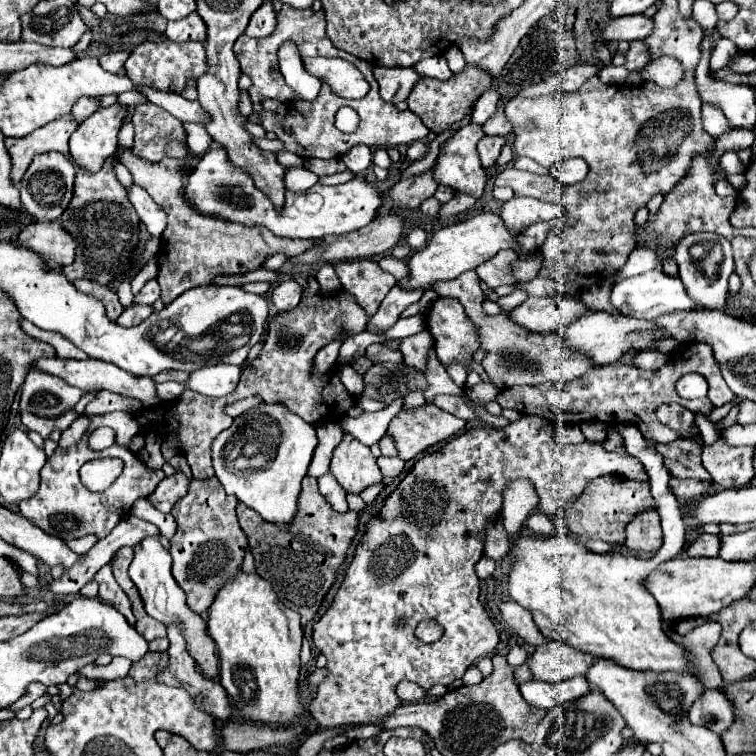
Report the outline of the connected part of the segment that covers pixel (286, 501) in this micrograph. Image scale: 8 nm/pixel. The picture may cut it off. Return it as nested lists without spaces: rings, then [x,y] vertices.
[[[266,405],[252,407],[250,411],[242,413],[238,419],[234,419],[234,425],[226,431],[222,431],[214,445],[212,445],[212,463],[216,477],[224,485],[228,495],[234,495],[238,501],[246,503],[250,509],[260,513],[264,521],[270,523],[282,523],[288,525],[294,521],[298,511],[298,495],[302,491],[302,479],[308,473],[308,465],[312,461],[314,449],[316,449],[316,431],[314,425],[302,421],[298,415],[290,413],[282,405]]]

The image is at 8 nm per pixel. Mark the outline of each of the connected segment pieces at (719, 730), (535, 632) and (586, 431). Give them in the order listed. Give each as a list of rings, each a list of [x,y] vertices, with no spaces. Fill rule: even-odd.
[[[704,687],[700,699],[696,699],[690,707],[690,721],[694,725],[712,729],[716,735],[722,735],[734,723],[734,715],[734,703],[724,691],[712,687]]]
[[[506,601],[506,603],[500,605],[500,611],[502,611],[502,619],[518,633],[518,637],[524,639],[524,643],[538,647],[538,645],[544,645],[544,643],[550,641],[550,639],[544,637],[544,635],[540,633],[540,629],[534,625],[532,615],[530,615],[526,609],[522,609],[518,603]]]
[[[598,421],[584,422],[580,425],[580,428],[585,438],[592,442],[598,442],[604,444],[606,440],[606,431],[603,428],[602,423]]]

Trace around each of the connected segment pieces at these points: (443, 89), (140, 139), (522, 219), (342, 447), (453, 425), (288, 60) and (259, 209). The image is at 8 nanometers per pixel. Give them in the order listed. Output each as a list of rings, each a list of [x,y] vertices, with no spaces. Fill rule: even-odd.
[[[466,65],[462,73],[456,73],[452,75],[448,81],[438,81],[438,79],[432,79],[432,77],[422,77],[410,97],[408,97],[408,107],[426,123],[426,127],[434,133],[442,133],[448,125],[454,125],[458,121],[462,121],[470,111],[472,111],[472,105],[478,101],[478,97],[484,93],[484,91],[490,91],[494,89],[496,83],[494,83],[494,77],[476,67],[476,65]]]
[[[146,101],[138,103],[132,115],[134,123],[134,155],[148,161],[160,161],[166,157],[170,141],[186,143],[186,131],[182,121],[172,117],[166,109]]]
[[[512,197],[504,203],[500,217],[506,223],[506,227],[514,233],[520,233],[532,223],[538,223],[542,219],[556,219],[564,213],[562,205],[530,199],[530,197]]]
[[[346,431],[340,445],[334,449],[330,473],[346,493],[360,493],[368,485],[382,481],[382,473],[376,465],[376,457],[370,453],[370,447]]]
[[[424,405],[416,411],[400,411],[386,433],[394,439],[398,457],[410,461],[428,447],[454,437],[465,424],[463,419],[444,413],[438,407]]]
[[[286,41],[286,43],[280,45],[280,49],[278,49],[278,67],[280,67],[280,73],[286,81],[286,85],[292,87],[294,93],[302,101],[310,101],[310,103],[316,101],[322,83],[320,83],[320,79],[316,79],[314,75],[310,75],[304,69],[298,45],[294,41]]]
[[[212,149],[198,157],[198,165],[190,171],[186,181],[186,199],[204,215],[244,227],[266,227],[274,235],[290,239],[320,239],[358,231],[376,217],[380,205],[380,193],[364,179],[354,177],[342,185],[316,183],[304,193],[286,191],[284,205],[276,209],[270,197],[254,185],[252,175],[244,167],[236,167],[224,149]]]

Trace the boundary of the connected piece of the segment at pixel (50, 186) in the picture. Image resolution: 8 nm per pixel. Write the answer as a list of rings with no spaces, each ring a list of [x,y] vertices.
[[[42,153],[36,155],[34,161],[30,163],[26,175],[20,181],[20,199],[24,209],[38,221],[42,219],[58,219],[62,215],[62,211],[68,207],[70,197],[72,197],[72,185],[74,185],[74,175],[78,169],[74,169],[74,165],[70,165],[70,159],[62,153]]]

